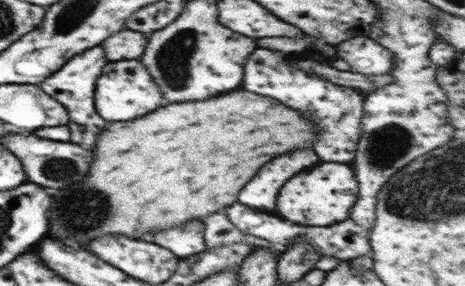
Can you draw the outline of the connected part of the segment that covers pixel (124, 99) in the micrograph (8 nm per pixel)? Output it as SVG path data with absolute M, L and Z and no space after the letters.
M128 59L108 62L102 67L102 75L96 83L96 111L100 117L106 121L130 121L166 105L162 103L162 93L154 85L149 71L142 65L139 59Z

